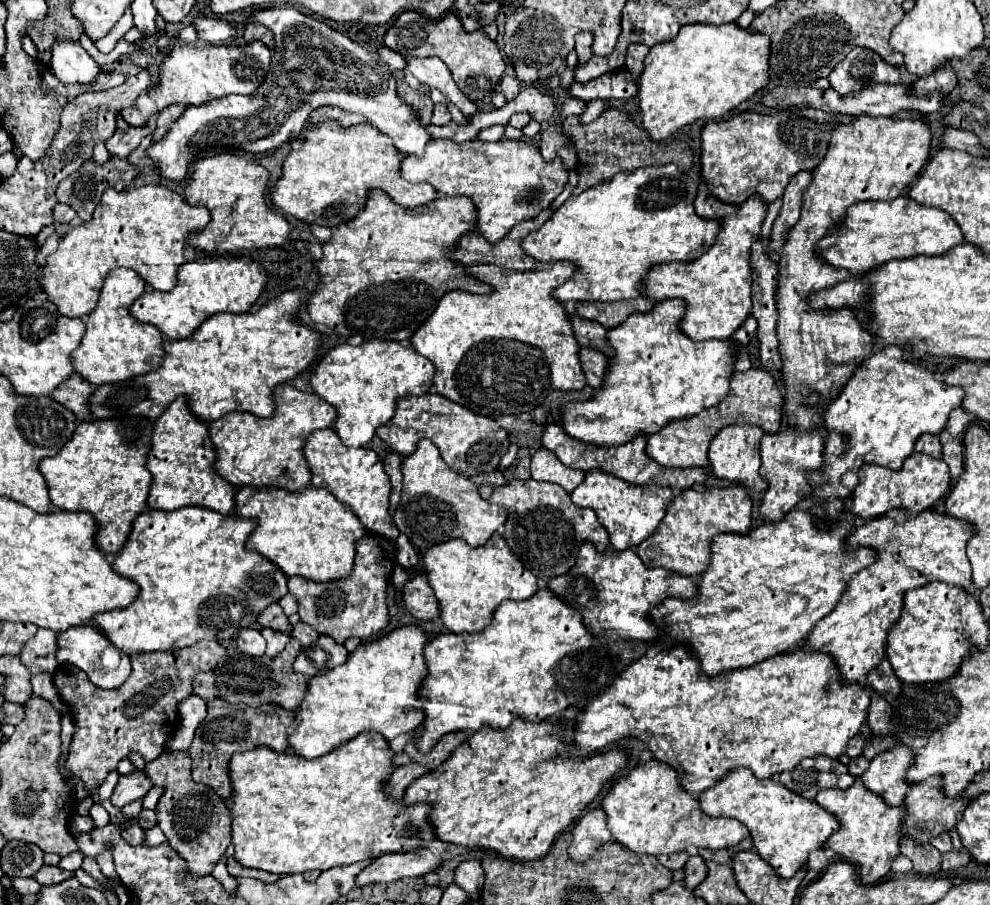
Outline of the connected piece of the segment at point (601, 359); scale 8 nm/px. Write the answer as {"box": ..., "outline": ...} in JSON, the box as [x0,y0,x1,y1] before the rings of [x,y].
{"box":[580,348,608,390],"outline":[[[580,348],[580,360],[582,360],[582,368],[586,374],[588,386],[592,386],[594,390],[602,388],[602,382],[604,382],[606,370],[608,370],[606,356],[598,350],[592,350],[592,348]]]}

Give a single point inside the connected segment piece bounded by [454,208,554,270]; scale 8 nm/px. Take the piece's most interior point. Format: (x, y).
(473, 249)

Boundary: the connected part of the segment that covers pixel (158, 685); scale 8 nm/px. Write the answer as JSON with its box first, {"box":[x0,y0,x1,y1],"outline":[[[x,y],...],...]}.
{"box":[54,640,228,794],"outline":[[[200,640],[180,650],[134,652],[132,676],[114,690],[94,686],[74,664],[60,664],[54,672],[54,686],[76,724],[64,768],[92,794],[130,752],[138,752],[146,762],[156,760],[176,730],[178,704],[192,696],[194,676],[216,668],[226,658],[228,650],[216,640]]]}

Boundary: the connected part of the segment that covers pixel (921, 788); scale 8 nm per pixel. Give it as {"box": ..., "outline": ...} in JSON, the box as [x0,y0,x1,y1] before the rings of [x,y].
{"box":[902,776,970,842],"outline":[[[930,776],[918,784],[912,784],[910,794],[906,794],[906,802],[904,802],[908,808],[908,816],[906,816],[906,824],[904,824],[902,832],[906,836],[910,836],[912,840],[928,842],[932,836],[956,826],[956,822],[960,820],[968,802],[970,800],[966,800],[962,796],[956,796],[956,798],[946,796],[944,788],[942,788],[942,778],[938,778],[938,776]]]}

